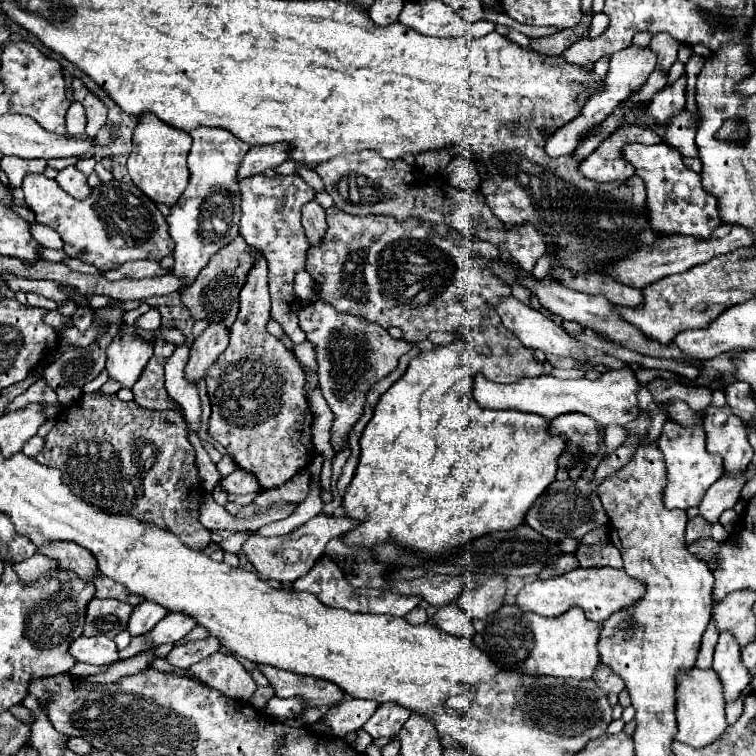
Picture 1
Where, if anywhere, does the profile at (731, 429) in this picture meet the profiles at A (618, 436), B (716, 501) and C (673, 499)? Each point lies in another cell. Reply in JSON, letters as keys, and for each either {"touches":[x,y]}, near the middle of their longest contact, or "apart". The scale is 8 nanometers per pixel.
{"A":"apart","B":{"touches":[734,473]},"C":{"touches":[712,453]}}

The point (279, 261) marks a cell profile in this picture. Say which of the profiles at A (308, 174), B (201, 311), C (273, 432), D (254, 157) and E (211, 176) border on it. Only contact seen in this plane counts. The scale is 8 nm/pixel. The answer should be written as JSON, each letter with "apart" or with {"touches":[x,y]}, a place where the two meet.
{"A":{"touches":[306,182]},"B":{"touches":[244,240]},"C":{"touches":[267,277]},"D":{"touches":[250,175]},"E":{"touches":[240,207]}}

